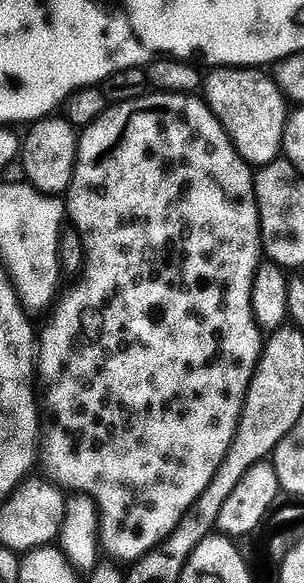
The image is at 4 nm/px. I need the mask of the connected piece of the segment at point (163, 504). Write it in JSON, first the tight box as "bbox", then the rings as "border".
{"bbox":[37,92,260,562],"border":[[[154,92],[140,97],[138,100],[126,101],[123,104],[115,104],[107,107],[106,113],[99,120],[92,122],[87,128],[81,129],[78,138],[78,161],[74,167],[74,177],[70,183],[70,191],[65,193],[64,203],[68,213],[69,223],[73,231],[82,238],[82,250],[84,253],[84,271],[81,273],[78,285],[70,293],[63,295],[57,301],[53,309],[54,317],[46,324],[46,329],[41,329],[38,341],[38,366],[37,375],[46,384],[46,396],[44,392],[44,431],[40,437],[40,460],[46,463],[45,475],[53,483],[69,490],[71,493],[88,495],[97,505],[100,513],[100,548],[114,560],[126,560],[133,562],[145,556],[147,552],[155,551],[176,530],[178,523],[184,518],[184,514],[204,494],[204,490],[212,482],[216,470],[224,462],[224,458],[230,449],[230,443],[234,441],[234,435],[238,429],[238,420],[242,417],[242,404],[246,400],[246,391],[250,389],[250,383],[254,377],[256,367],[256,348],[254,352],[254,311],[250,308],[250,295],[254,285],[254,275],[258,272],[260,263],[260,233],[258,231],[258,203],[254,200],[254,172],[251,165],[247,164],[242,156],[234,148],[230,136],[224,130],[224,126],[214,116],[214,111],[208,107],[205,99],[197,95],[183,95],[181,92]]]}

